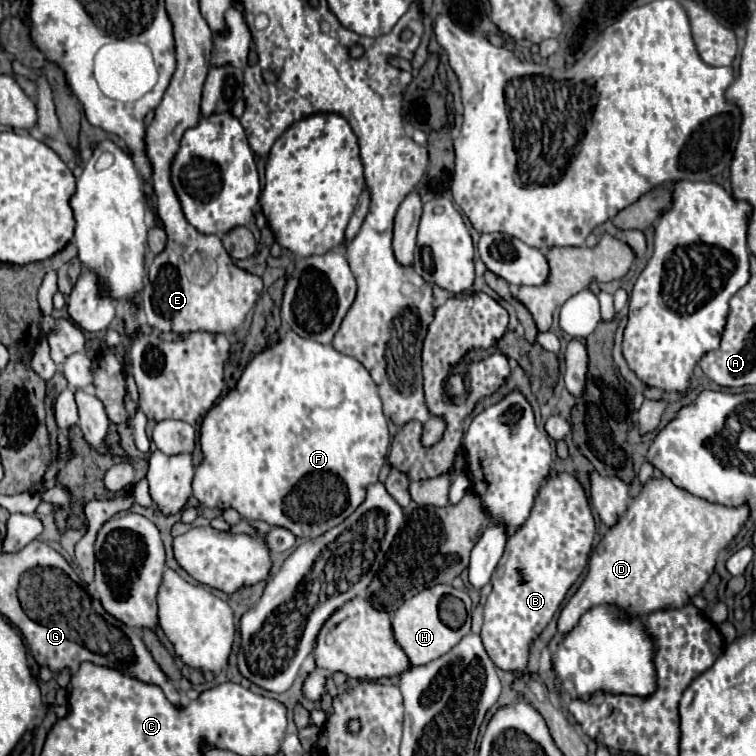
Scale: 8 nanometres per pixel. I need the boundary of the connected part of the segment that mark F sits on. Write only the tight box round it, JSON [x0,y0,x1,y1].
[192,331,390,537]

